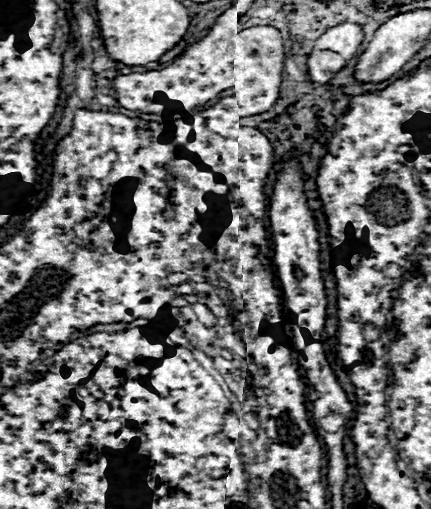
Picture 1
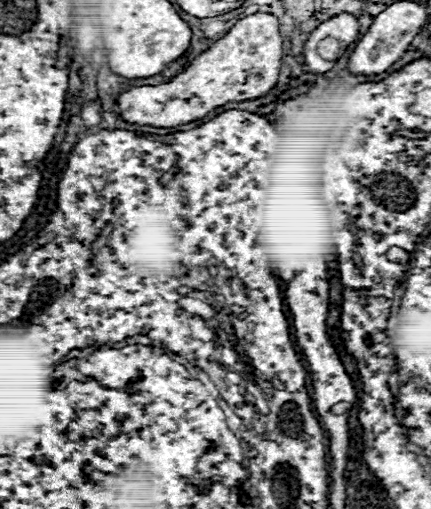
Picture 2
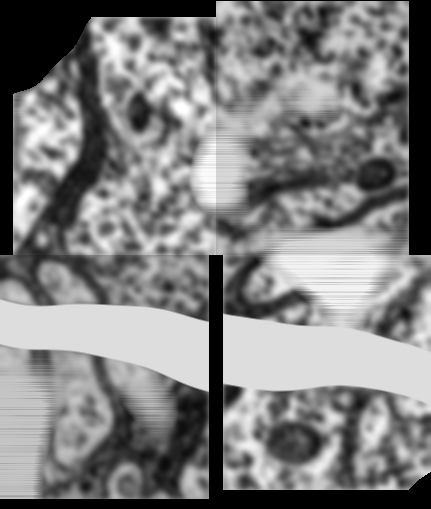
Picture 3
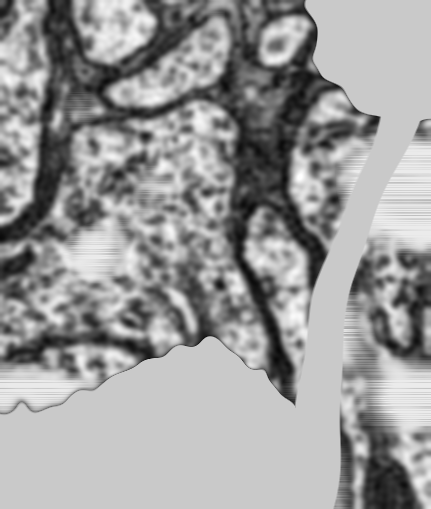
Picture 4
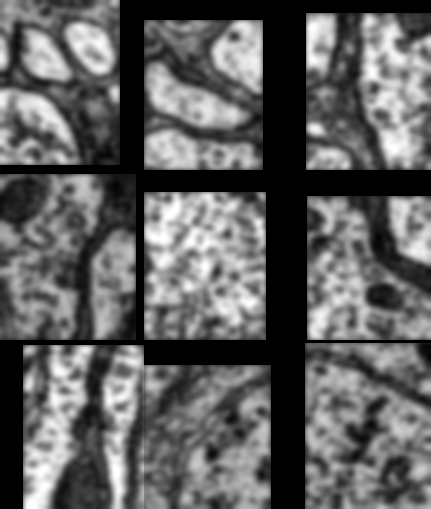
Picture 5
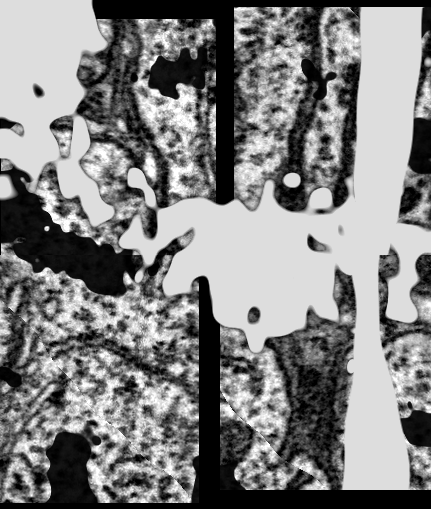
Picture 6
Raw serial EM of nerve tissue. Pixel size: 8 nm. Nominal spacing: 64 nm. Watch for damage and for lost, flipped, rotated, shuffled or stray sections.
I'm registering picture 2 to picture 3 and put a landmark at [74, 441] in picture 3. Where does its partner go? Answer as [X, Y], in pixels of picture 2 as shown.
[254, 43]

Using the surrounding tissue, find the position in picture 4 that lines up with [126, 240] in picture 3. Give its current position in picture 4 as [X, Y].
[103, 183]

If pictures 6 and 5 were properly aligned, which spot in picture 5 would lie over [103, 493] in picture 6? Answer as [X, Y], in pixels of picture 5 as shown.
[316, 493]

